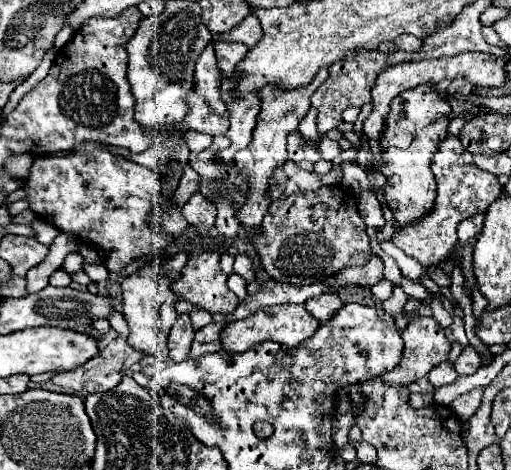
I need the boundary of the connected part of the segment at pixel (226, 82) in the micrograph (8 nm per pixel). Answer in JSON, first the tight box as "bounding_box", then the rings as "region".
{"bounding_box":[218,77,260,164],"region":[[[221,77],[222,80],[222,98],[228,106],[230,112],[230,128],[226,132],[226,136],[230,138],[230,146],[226,150],[218,152],[218,162],[220,164],[234,164],[234,154],[240,148],[246,148],[250,144],[252,138],[252,130],[256,126],[256,116],[260,112],[260,100],[258,96],[246,96],[244,100],[232,100],[232,88],[236,88],[236,83],[226,77]]]}

